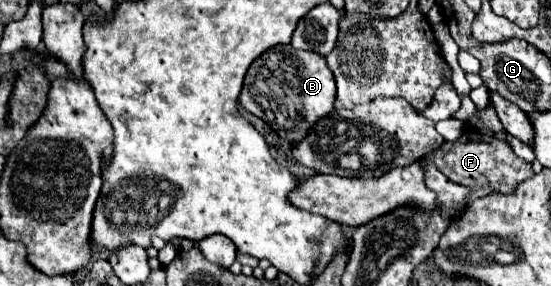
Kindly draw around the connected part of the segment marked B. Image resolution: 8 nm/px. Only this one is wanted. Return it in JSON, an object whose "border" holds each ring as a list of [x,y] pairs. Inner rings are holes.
{"border":[[[276,45],[268,51],[264,51],[248,69],[244,87],[240,93],[240,103],[244,109],[248,109],[252,115],[260,117],[264,123],[268,123],[280,137],[288,139],[290,143],[296,143],[300,139],[306,139],[308,129],[330,115],[334,111],[336,103],[336,81],[332,71],[326,65],[326,59],[314,51],[296,51],[292,45]]]}

